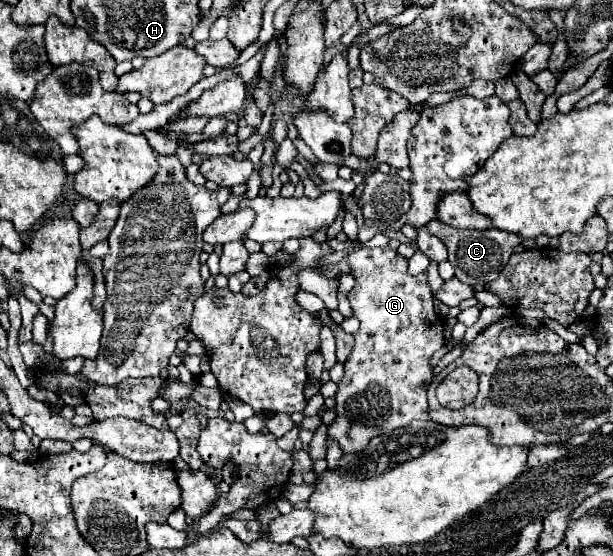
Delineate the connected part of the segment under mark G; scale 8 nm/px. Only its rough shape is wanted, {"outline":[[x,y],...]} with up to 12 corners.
{"outline":[[347,257],[359,331],[327,437],[359,453],[427,421],[445,345],[427,275]]}

